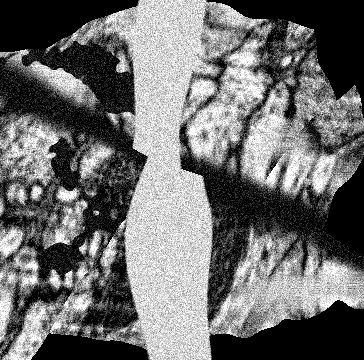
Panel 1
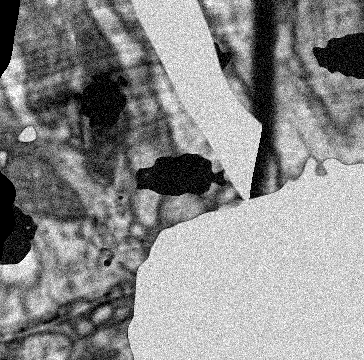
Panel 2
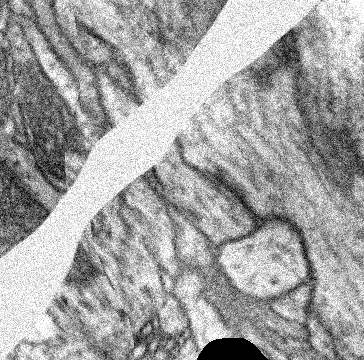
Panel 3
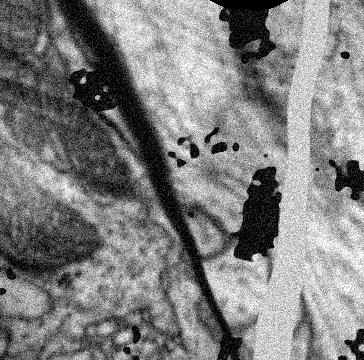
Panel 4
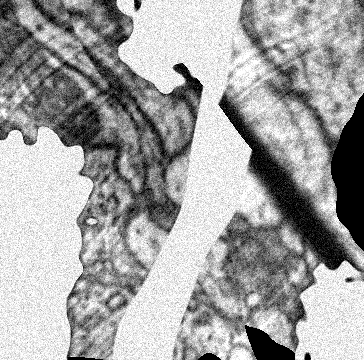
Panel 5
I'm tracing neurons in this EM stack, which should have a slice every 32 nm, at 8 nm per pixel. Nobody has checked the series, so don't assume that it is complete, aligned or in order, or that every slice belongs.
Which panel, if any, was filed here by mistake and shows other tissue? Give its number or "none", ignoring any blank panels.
1

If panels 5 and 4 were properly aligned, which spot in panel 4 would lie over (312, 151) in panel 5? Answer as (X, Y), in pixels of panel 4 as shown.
(358, 216)

